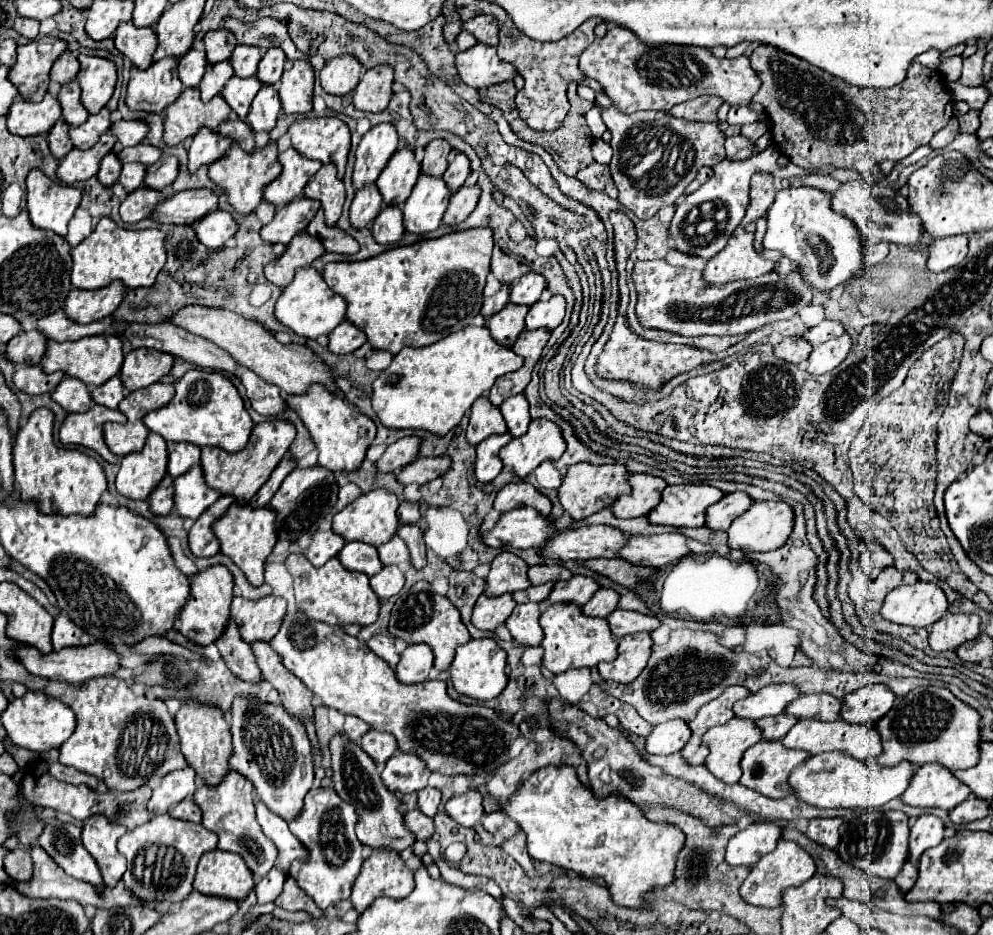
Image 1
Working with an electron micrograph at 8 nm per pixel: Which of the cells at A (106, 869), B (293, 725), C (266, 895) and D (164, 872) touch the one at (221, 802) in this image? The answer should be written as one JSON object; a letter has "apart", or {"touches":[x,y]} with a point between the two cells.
{"A":"apart","B":{"touches":[246,778]},"C":{"touches":[266,873]},"D":{"touches":[212,832]}}

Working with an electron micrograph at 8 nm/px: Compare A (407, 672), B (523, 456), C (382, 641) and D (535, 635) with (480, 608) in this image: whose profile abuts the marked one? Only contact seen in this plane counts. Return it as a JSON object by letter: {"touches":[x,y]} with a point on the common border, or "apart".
{"A":"apart","B":"apart","C":"apart","D":{"touches":[510,614]}}

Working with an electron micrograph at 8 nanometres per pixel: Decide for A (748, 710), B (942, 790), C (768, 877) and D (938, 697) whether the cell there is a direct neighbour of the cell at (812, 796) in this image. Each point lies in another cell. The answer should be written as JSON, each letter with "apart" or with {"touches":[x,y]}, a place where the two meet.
{"A":"apart","B":{"touches":[910,782]},"C":"apart","D":{"touches":[894,764]}}

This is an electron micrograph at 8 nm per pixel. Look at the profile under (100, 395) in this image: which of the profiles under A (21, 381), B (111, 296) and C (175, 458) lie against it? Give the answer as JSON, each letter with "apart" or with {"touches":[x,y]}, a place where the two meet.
{"A":"apart","B":"apart","C":"apart"}

